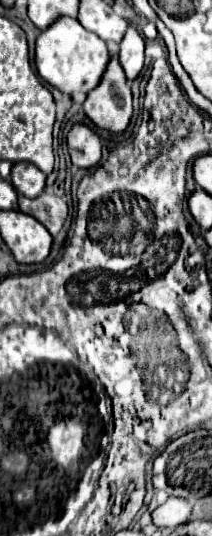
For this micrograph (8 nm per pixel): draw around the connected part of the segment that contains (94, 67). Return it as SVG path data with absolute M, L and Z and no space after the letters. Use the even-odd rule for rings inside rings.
M58 19L56 23L52 23L52 27L38 35L34 63L38 75L58 91L66 95L90 93L94 87L98 87L100 77L110 63L110 53L106 49L106 43L94 33L86 31L78 23L78 19Z

